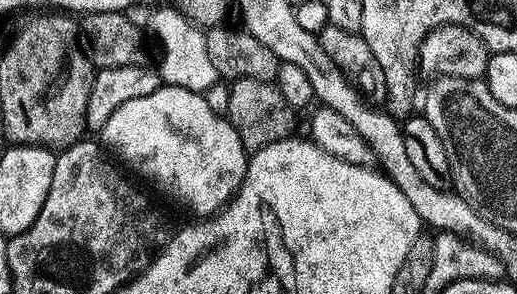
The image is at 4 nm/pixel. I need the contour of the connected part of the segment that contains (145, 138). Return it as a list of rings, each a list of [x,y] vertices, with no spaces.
[[[160,86],[153,90],[153,94],[145,94],[145,98],[133,98],[133,102],[125,102],[125,106],[117,106],[117,110],[113,110],[109,122],[105,122],[101,140],[137,175],[152,180],[161,191],[168,192],[177,203],[196,212],[199,218],[211,218],[222,212],[235,199],[247,173],[249,153],[237,130],[226,116],[213,114],[202,92]]]

